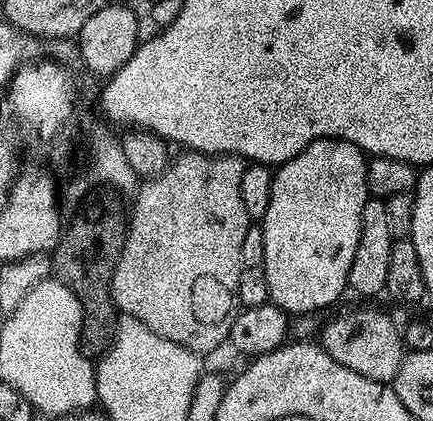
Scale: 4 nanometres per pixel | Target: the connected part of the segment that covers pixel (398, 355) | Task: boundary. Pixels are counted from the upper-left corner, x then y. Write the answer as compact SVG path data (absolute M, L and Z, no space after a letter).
M350 309L327 325L325 322L320 329L320 344L336 363L344 363L344 367L364 375L364 379L383 383L393 382L404 356L399 326L394 326L393 319L378 309Z

